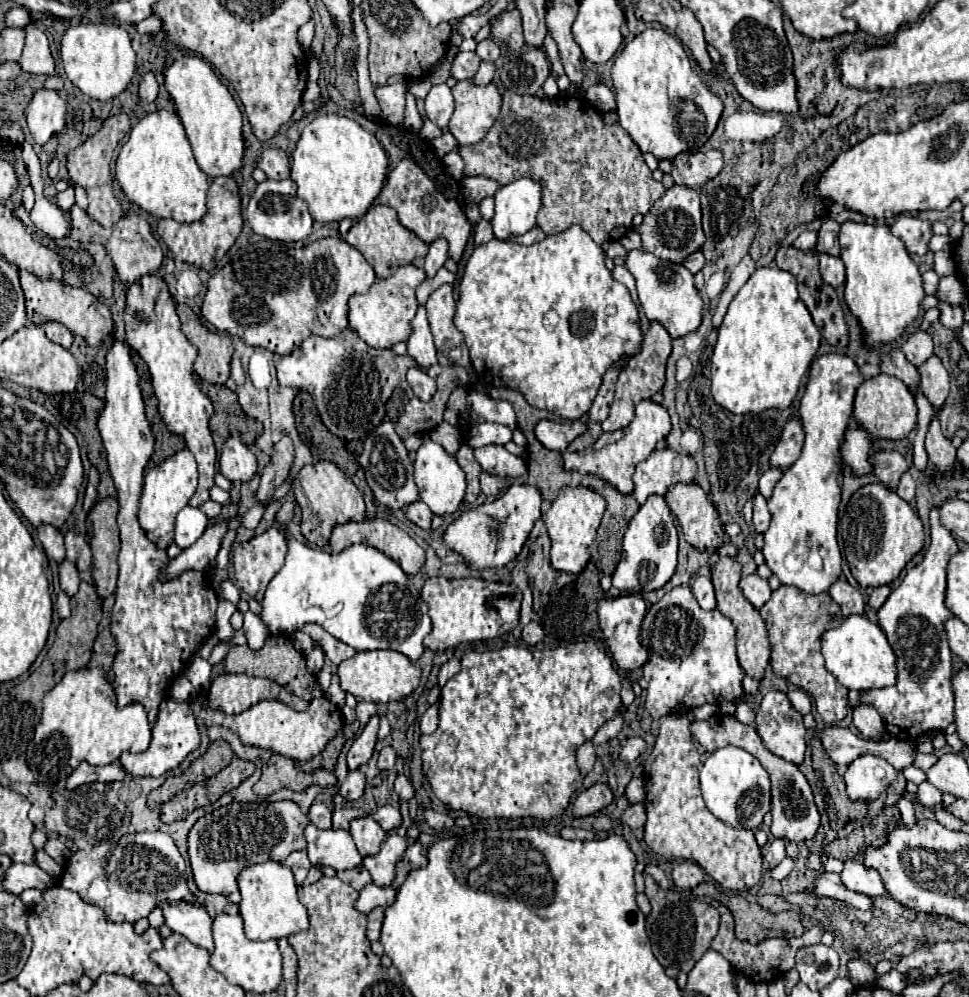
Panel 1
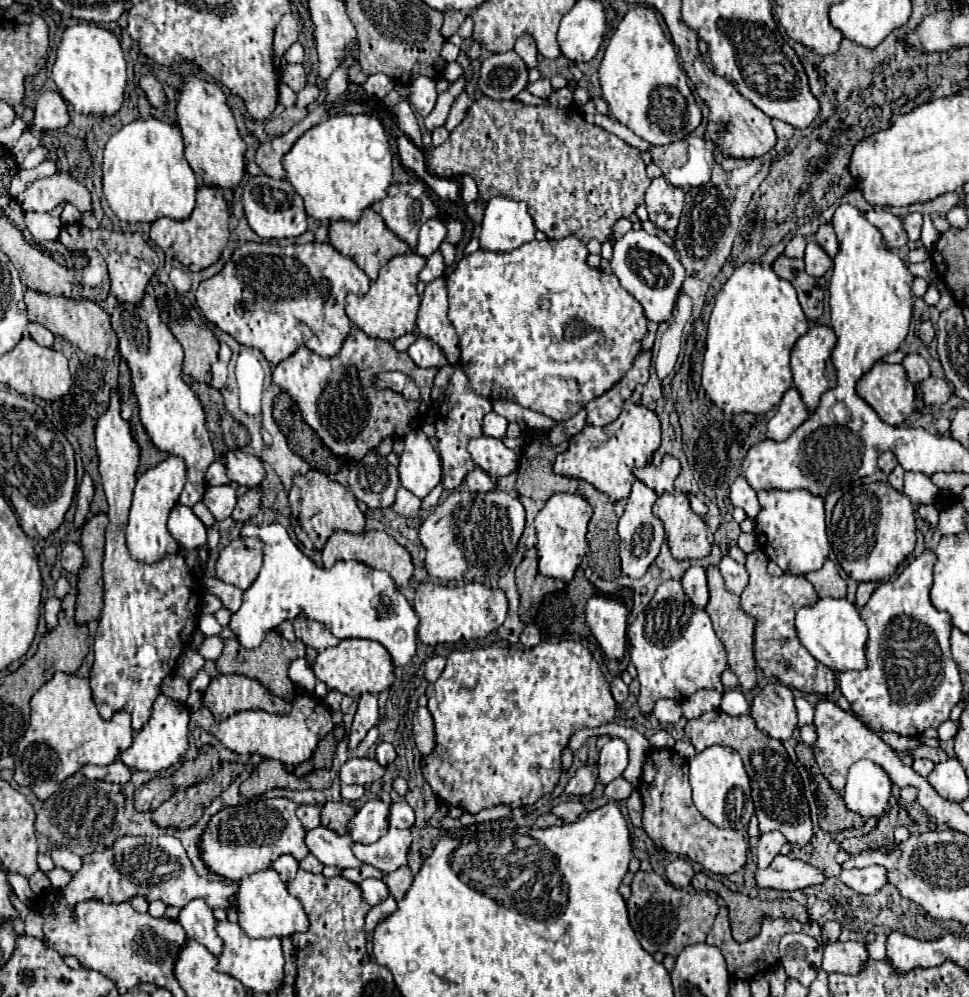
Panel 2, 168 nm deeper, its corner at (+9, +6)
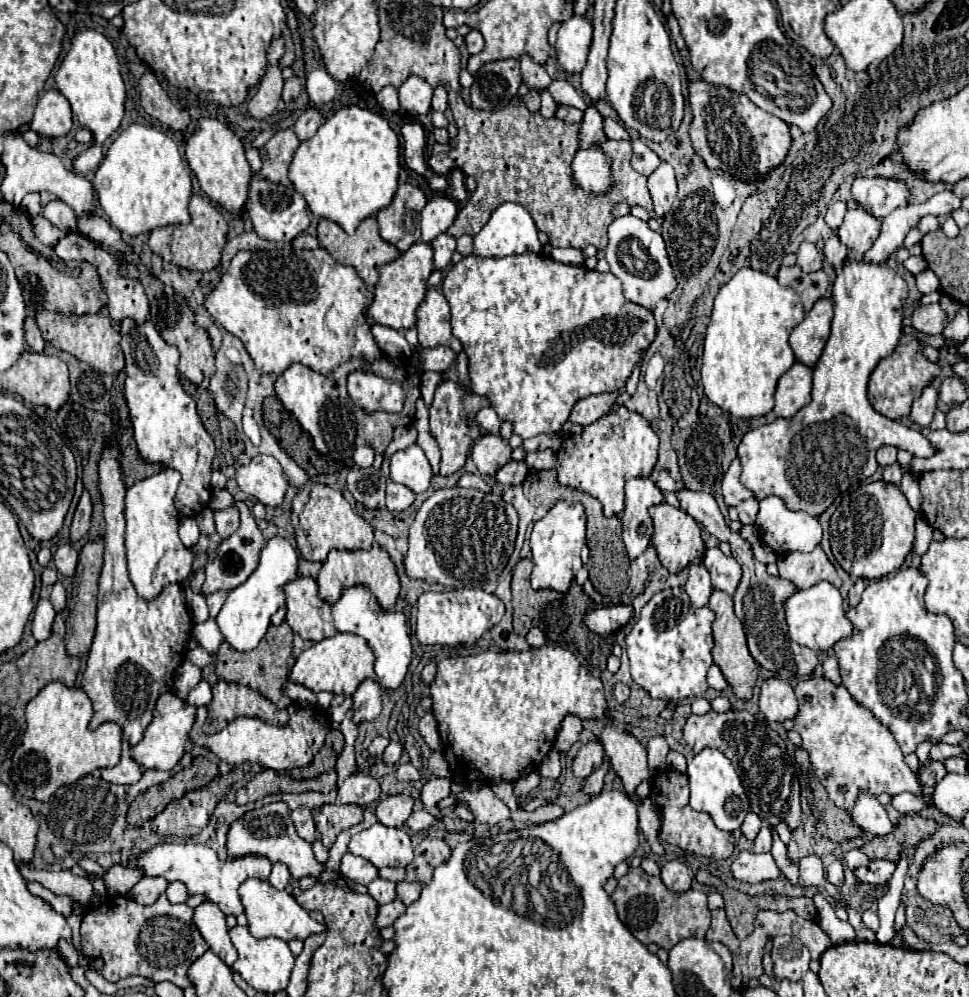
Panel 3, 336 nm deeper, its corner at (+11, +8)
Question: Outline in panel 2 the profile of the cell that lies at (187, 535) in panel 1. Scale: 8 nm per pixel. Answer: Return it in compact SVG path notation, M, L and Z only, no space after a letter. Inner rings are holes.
M174 506L168 520L168 528L182 548L192 550L206 542L206 526L196 518L196 514L188 506Z

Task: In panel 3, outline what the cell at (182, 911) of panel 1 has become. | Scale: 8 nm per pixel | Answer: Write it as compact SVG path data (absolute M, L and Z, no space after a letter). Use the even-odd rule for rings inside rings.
M204 900L200 906L194 908L192 920L196 922L196 928L200 930L202 938L208 942L210 950L218 954L228 966L232 966L234 960L238 958L238 952L230 942L226 916L220 912L220 908L214 902Z

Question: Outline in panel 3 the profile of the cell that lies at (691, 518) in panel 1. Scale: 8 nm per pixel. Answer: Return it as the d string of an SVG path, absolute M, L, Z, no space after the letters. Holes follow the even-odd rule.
M656 504L650 508L650 516L654 522L654 536L652 536L652 544L658 550L658 558L660 562L668 568L668 572L676 574L680 570L684 570L692 560L698 560L704 556L704 540L702 540L702 532L698 522L682 508L674 508L670 504Z

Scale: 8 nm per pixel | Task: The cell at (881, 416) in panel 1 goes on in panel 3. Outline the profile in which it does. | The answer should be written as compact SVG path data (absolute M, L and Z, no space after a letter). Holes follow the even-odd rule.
M902 334L896 350L890 356L882 358L874 368L874 372L870 374L868 400L874 406L874 410L880 412L882 416L890 420L900 420L902 416L910 414L914 398L922 394L922 388L932 380L932 376L934 376L934 364L920 354L920 342L910 334Z

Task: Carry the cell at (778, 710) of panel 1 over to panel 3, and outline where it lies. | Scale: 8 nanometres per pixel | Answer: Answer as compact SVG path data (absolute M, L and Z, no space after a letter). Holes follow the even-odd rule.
M768 678L760 686L760 714L768 722L784 722L798 714L798 700L792 686L780 678Z

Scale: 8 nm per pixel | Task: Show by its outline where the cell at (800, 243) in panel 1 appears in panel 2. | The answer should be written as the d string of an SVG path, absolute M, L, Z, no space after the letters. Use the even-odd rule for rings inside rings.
M794 236L794 238L788 242L784 254L786 254L788 258L804 258L804 248L806 248L806 238Z

